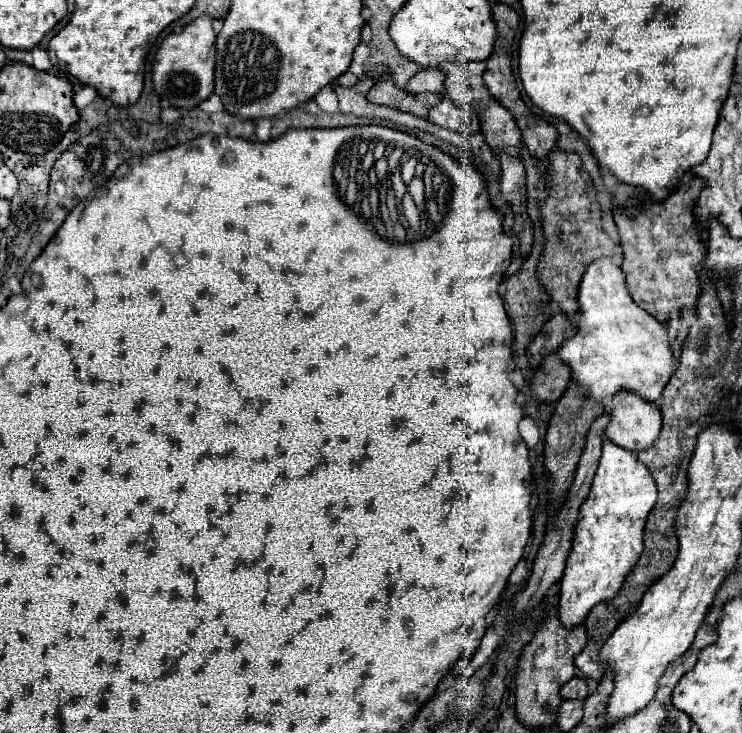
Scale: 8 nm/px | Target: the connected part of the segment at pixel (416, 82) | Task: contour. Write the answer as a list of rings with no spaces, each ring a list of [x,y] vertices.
[[[428,67],[422,69],[416,77],[412,77],[406,85],[406,91],[416,95],[416,93],[444,93],[444,71],[440,67]]]

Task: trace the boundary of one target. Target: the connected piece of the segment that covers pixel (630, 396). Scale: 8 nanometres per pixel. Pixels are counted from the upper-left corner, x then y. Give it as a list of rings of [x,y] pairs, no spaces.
[[[620,391],[612,399],[606,437],[634,453],[650,447],[660,435],[662,415],[656,403],[638,399],[632,391]]]

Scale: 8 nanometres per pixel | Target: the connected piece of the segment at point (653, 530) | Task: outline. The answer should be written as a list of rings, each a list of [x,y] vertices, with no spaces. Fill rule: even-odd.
[[[656,505],[652,509],[652,513],[648,515],[648,521],[646,521],[646,529],[644,529],[644,553],[642,553],[638,565],[630,571],[630,575],[626,577],[622,589],[618,591],[618,595],[612,601],[598,603],[588,613],[588,619],[584,623],[586,633],[588,633],[588,645],[576,655],[574,663],[590,679],[600,681],[602,675],[604,675],[604,665],[600,663],[600,647],[604,647],[604,639],[608,639],[612,629],[616,629],[628,615],[632,615],[632,611],[636,611],[644,591],[648,591],[648,587],[652,583],[656,583],[656,579],[660,579],[672,567],[672,563],[678,555],[678,537],[676,537],[676,531],[674,531],[674,515],[676,515],[676,511],[672,507],[664,509],[664,507]],[[600,641],[602,641],[602,645],[600,645]]]

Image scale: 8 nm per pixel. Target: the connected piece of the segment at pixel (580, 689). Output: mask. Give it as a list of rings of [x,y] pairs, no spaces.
[[[582,677],[570,679],[570,683],[562,687],[560,695],[562,695],[562,699],[586,699],[586,697],[588,697],[586,681],[584,681]]]

